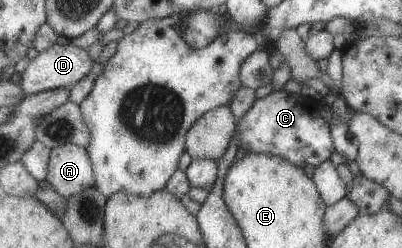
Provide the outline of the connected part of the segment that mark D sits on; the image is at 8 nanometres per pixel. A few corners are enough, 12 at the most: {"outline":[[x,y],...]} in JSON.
{"outline":[[52,45],[30,60],[24,95],[72,88],[92,70],[86,49]]}

